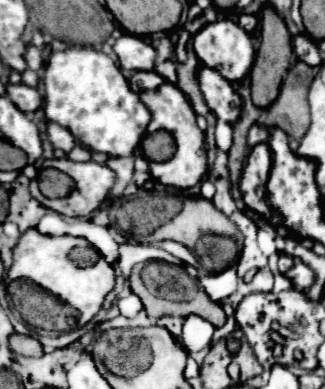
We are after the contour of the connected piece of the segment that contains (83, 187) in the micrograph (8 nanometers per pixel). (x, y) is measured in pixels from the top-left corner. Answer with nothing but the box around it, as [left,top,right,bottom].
[40,158,114,216]

